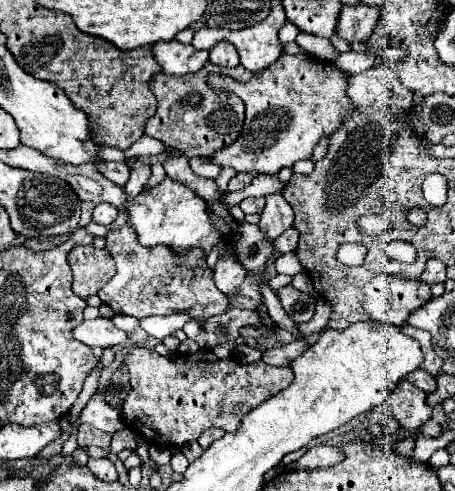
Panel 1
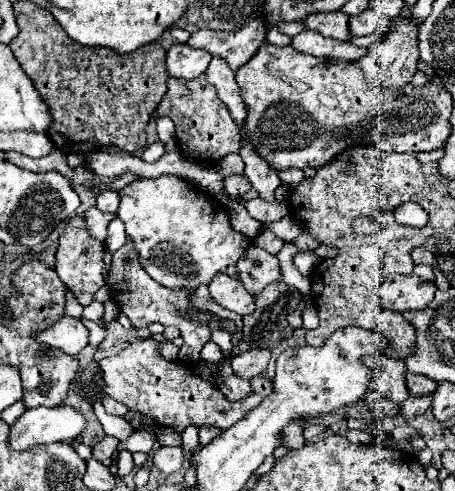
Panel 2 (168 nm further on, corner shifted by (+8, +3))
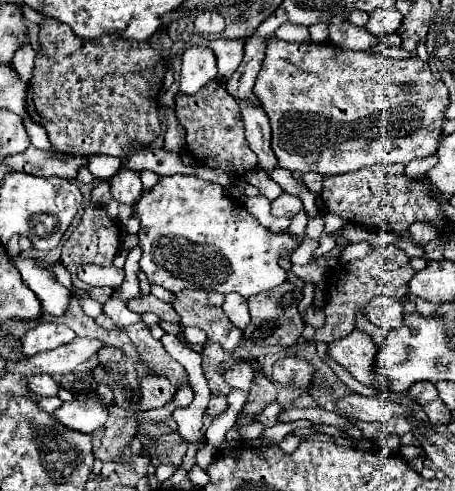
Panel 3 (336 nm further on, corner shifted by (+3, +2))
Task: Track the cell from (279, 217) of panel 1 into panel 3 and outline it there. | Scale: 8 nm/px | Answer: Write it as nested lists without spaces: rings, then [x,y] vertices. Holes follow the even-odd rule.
[[[239,102],[239,106],[241,106],[241,114],[243,114],[247,142],[259,158],[259,168],[269,172],[269,170],[273,170],[273,166],[277,166],[277,158],[271,150],[269,118],[263,108],[253,110],[253,106],[245,106],[245,102]]]

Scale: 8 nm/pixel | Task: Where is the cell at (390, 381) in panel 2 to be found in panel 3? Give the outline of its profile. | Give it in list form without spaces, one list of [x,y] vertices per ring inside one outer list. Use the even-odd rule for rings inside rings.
[[[355,328],[353,334],[331,342],[327,356],[351,372],[361,384],[377,384],[379,378],[373,374],[373,358],[377,358],[377,346],[369,334]]]

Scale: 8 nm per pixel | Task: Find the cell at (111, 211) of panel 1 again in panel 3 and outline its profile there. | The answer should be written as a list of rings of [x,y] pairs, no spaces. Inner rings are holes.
[[[119,170],[111,178],[111,194],[117,202],[133,204],[141,196],[143,184],[141,184],[141,172],[135,170]]]

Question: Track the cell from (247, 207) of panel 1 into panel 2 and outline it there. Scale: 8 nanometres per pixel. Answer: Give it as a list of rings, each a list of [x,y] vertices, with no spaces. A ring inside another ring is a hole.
[[[260,197],[244,201],[244,207],[246,207],[246,211],[248,211],[250,217],[254,217],[254,219],[258,219],[262,223],[264,221],[278,221],[284,215],[288,215],[288,205],[286,203],[282,203],[282,201],[268,203],[268,201],[260,199]]]

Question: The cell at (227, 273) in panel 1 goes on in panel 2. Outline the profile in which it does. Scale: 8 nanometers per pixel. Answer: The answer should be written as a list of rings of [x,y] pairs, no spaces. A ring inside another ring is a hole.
[[[216,273],[208,289],[210,289],[212,299],[218,305],[234,311],[236,315],[244,317],[248,313],[254,313],[254,297],[240,285],[238,279],[224,273]]]

